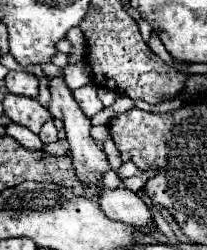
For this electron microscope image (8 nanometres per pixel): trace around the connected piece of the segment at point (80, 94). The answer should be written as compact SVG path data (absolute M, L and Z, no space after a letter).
M84 85L74 91L74 99L78 101L78 105L80 105L82 113L86 113L86 117L94 117L98 111L104 109L104 105L96 93L98 93L98 89L94 85Z

